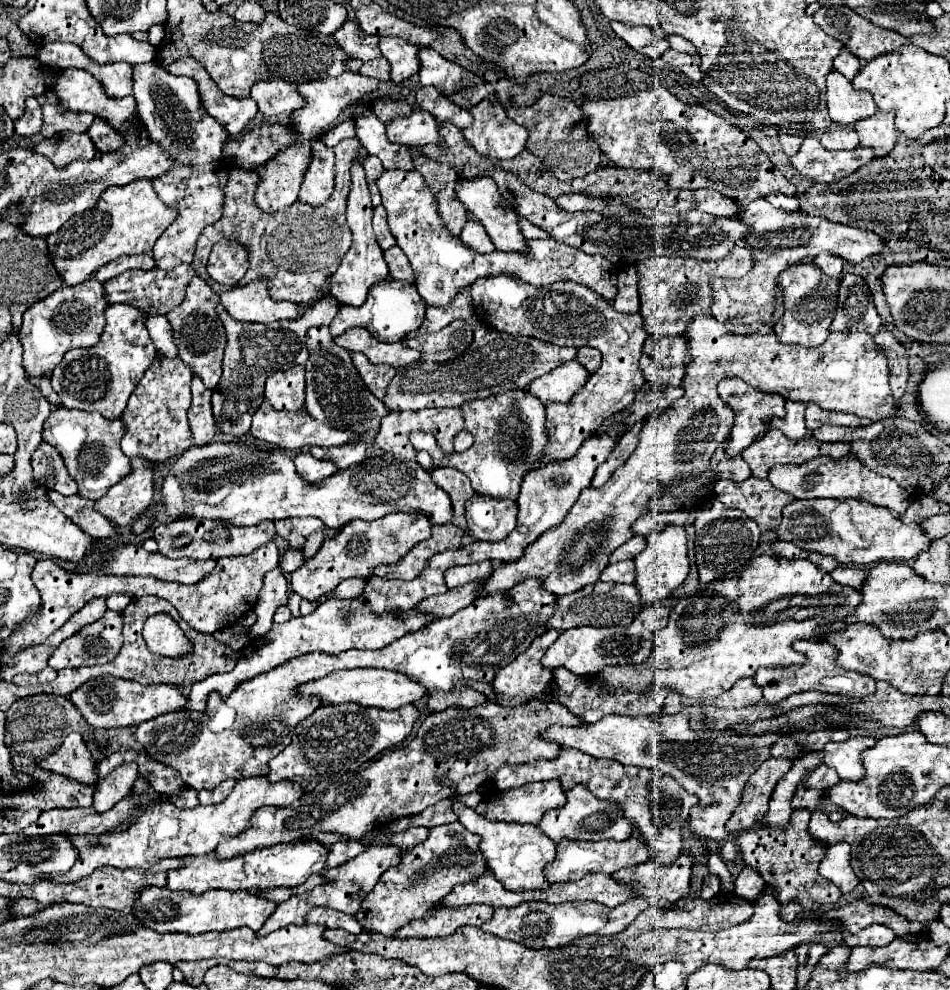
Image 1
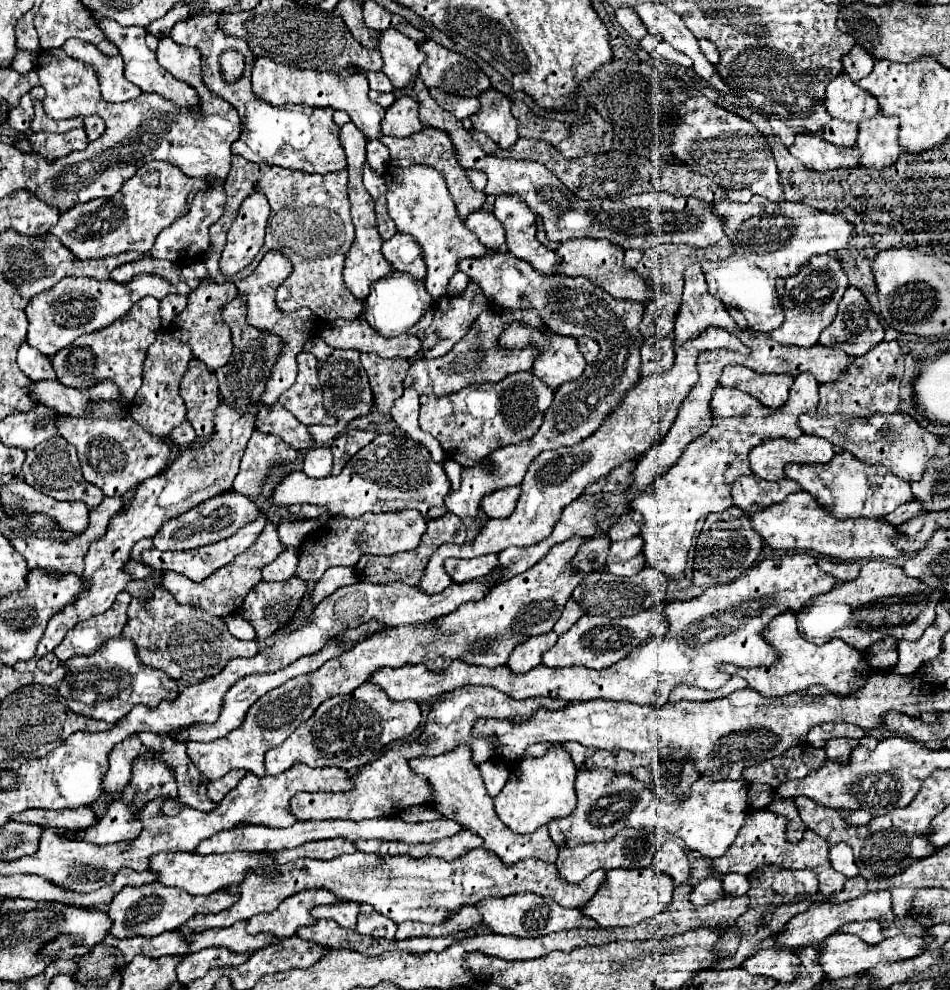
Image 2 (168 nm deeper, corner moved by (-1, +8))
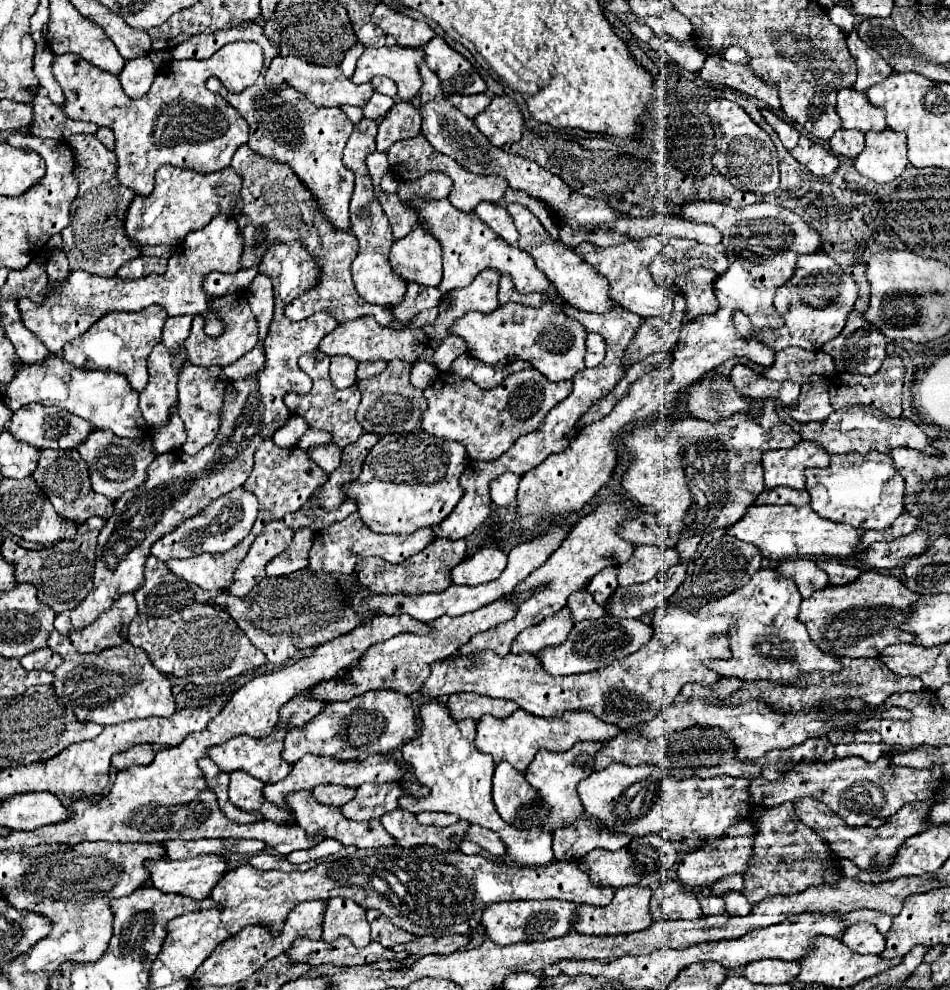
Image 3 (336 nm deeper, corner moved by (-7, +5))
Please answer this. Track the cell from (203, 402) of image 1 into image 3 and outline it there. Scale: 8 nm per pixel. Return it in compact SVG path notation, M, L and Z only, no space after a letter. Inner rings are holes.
M194 364L184 366L180 380L178 380L178 402L180 402L178 414L180 414L182 422L186 424L188 440L184 442L182 452L196 454L198 450L208 446L216 438L218 426L220 426L224 388L226 388L226 378L224 378L220 366L210 366L210 368L202 368L202 366L194 366Z

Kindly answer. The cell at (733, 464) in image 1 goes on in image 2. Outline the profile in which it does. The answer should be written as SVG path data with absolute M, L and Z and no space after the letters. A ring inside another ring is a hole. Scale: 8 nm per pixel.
M812 375L796 377L790 389L790 397L780 409L771 409L762 403L756 405L754 397L744 391L716 387L710 401L710 429L704 435L696 437L690 447L684 449L674 467L664 475L658 475L652 485L646 487L644 493L634 497L630 503L630 507L644 517L642 537L648 563L668 577L680 575L686 567L686 557L692 545L696 523L700 519L704 521L710 513L722 513L732 507L732 483L742 475L752 475L748 461L750 449L766 440L778 438L778 435L786 439L798 439L802 431L798 431L796 419L802 413L814 415L818 399L818 381Z

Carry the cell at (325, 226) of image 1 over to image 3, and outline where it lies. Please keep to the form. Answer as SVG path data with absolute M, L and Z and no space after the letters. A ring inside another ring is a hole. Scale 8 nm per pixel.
M242 146L240 150L236 150L230 166L236 170L236 174L242 176L242 190L230 214L240 228L240 236L246 240L242 254L242 268L252 268L259 264L270 246L290 244L296 240L298 242L310 240L310 254L320 266L320 278L316 286L308 288L304 294L300 294L300 298L294 298L284 308L284 314L290 320L304 320L314 312L330 312L338 322L350 322L356 318L374 316L376 322L380 322L382 326L400 330L400 324L390 316L388 308L364 302L354 288L350 264L358 254L358 242L352 230L334 228L322 216L316 198L312 198L310 190L300 182L300 178L296 178L296 174L286 164L258 156L248 146ZM260 227L268 228L268 238L266 244L256 246L254 234Z

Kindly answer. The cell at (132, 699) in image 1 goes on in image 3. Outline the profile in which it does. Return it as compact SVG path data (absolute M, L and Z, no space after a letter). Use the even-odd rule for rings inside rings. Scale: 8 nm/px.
M52 632L48 646L60 654L64 660L56 668L54 690L56 696L74 710L80 722L98 722L98 724L120 724L146 716L172 716L176 712L176 702L172 694L172 684L168 676L160 674L142 648L124 642L120 646L102 650L100 654L80 654L70 644L70 638Z

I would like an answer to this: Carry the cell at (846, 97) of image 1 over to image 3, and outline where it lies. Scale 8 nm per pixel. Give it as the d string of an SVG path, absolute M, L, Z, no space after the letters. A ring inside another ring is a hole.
M842 88L838 92L836 112L842 120L842 128L850 130L884 130L886 128L886 114L884 108L872 106L864 92L856 92L854 88Z

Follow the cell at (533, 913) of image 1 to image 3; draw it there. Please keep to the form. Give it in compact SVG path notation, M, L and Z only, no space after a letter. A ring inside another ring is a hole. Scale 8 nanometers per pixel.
M518 900L518 902L496 902L496 904L488 904L484 908L482 914L482 922L486 926L486 934L492 942L496 944L514 944L514 942L532 942L532 940L550 940L550 938L558 938L564 936L572 930L572 922L576 922L576 904L572 902L562 902L562 900L538 900L538 902L530 902L530 900Z

